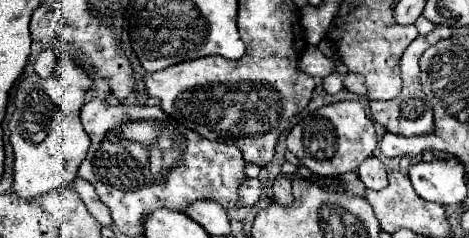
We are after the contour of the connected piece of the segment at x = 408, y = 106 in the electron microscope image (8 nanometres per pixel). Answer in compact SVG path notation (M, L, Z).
M437 25L435 31L431 31L429 35L425 37L417 37L409 47L407 51L403 53L401 57L401 79L403 79L403 89L399 93L399 97L391 99L391 101L371 101L369 107L371 107L371 115L373 119L383 125L389 133L395 133L395 135L405 135L405 137L411 137L411 135L425 135L433 129L433 109L431 109L431 103L427 101L425 93L421 91L421 81L419 81L419 57L421 53L435 45L441 37L451 37L451 29L449 27L443 27L443 25Z

